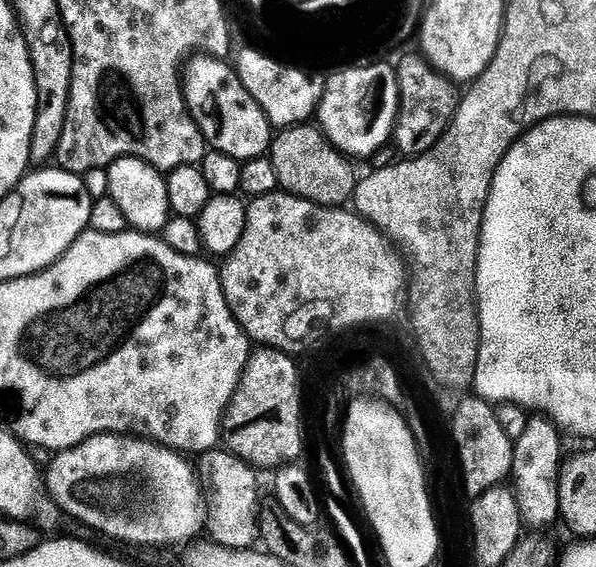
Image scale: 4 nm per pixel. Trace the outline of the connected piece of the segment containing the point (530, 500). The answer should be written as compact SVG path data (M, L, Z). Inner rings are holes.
M530 417L527 432L513 443L513 472L511 486L520 504L521 517L533 528L541 526L561 513L559 504L559 480L561 479L561 438L558 427L548 417Z

